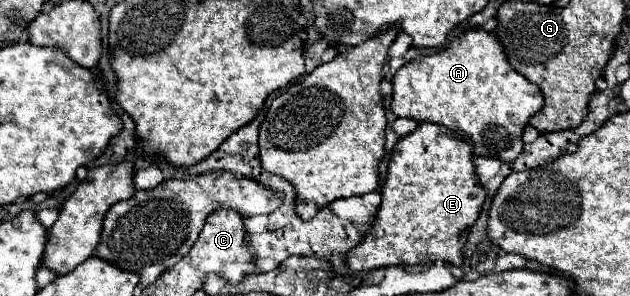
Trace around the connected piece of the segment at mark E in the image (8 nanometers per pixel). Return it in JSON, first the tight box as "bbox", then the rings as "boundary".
{"bbox":[346,121,486,271],"boundary":[[[424,121],[414,133],[402,137],[396,143],[374,225],[362,243],[348,253],[346,263],[352,271],[372,271],[390,265],[430,265],[434,261],[444,261],[460,267],[464,263],[464,239],[468,239],[468,231],[472,223],[476,223],[484,201],[486,191],[476,175],[472,143],[454,137],[442,125]]]}

